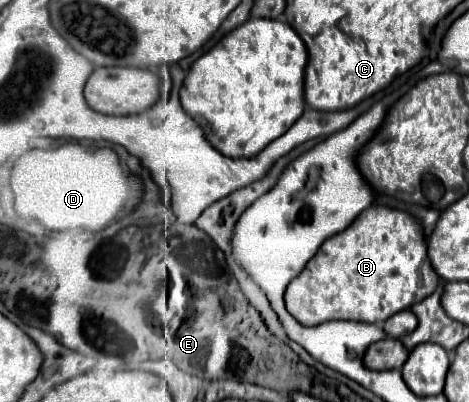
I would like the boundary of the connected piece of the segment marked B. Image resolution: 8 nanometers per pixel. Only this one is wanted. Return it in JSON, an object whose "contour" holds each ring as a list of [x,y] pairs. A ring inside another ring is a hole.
{"contour":[[[375,206],[363,210],[351,226],[327,238],[305,270],[289,282],[285,308],[303,326],[329,320],[383,324],[399,310],[411,308],[439,284],[427,258],[421,224],[407,212]]]}

